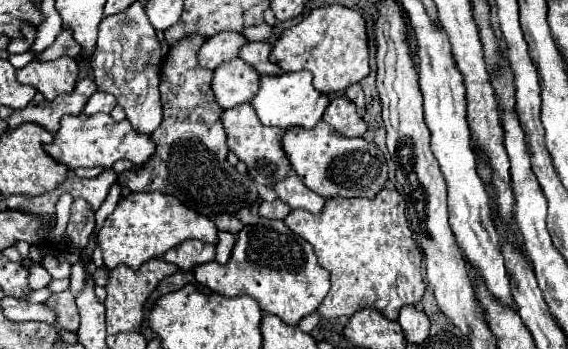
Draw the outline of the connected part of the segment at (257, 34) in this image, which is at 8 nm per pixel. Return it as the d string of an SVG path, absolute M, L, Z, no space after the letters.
M261 23L261 25L255 25L255 27L247 27L243 31L243 35L249 39L249 41L267 41L273 33L273 27L267 25L267 23Z

